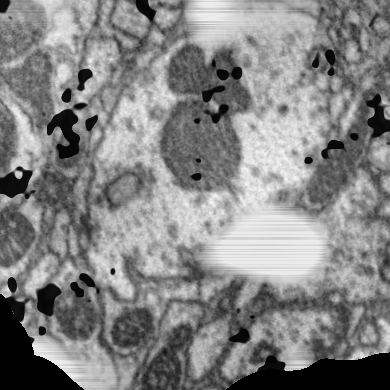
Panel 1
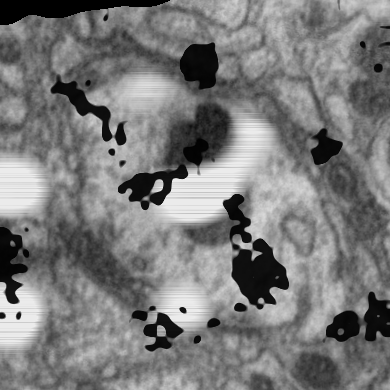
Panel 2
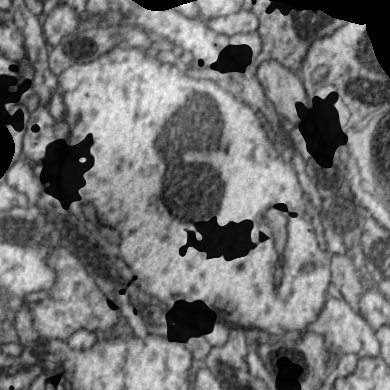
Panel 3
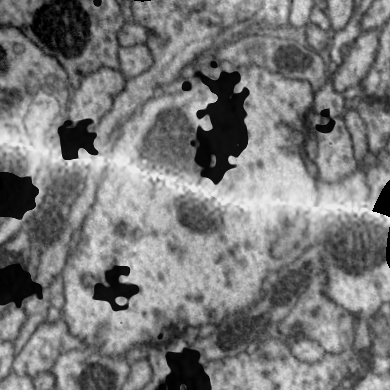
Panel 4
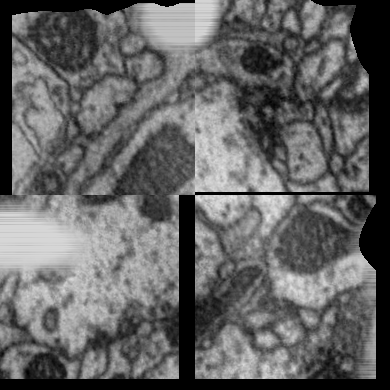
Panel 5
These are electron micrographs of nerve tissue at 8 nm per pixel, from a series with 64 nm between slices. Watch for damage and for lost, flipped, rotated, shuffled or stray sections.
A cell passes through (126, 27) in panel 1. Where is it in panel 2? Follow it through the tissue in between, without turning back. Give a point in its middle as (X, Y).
(253, 63)

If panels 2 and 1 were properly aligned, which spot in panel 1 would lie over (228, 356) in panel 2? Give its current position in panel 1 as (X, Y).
(213, 301)

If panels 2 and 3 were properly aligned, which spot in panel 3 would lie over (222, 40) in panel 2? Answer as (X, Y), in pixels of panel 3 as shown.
(218, 23)

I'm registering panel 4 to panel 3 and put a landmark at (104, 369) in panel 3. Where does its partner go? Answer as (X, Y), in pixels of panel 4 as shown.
(287, 384)

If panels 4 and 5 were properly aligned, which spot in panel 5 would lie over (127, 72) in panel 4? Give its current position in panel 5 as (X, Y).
(130, 80)

